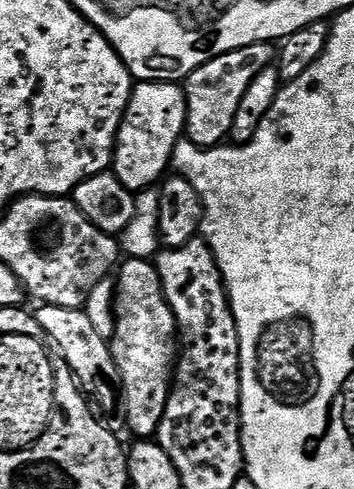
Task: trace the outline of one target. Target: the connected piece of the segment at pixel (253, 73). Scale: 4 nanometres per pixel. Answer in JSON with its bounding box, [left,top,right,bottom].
[182,43,278,147]

